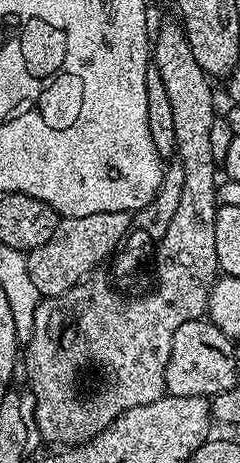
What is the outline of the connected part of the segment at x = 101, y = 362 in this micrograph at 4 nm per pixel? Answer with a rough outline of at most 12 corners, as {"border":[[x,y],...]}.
{"border":[[179,20],[150,57],[183,188],[156,289],[85,279],[34,311],[34,429],[82,445],[165,396],[218,280],[213,82]]}

